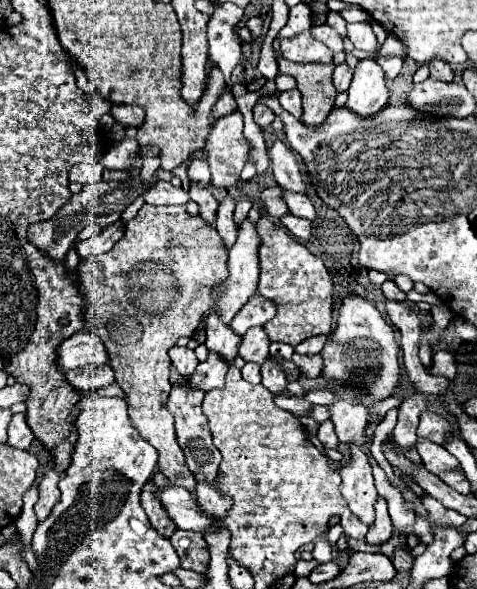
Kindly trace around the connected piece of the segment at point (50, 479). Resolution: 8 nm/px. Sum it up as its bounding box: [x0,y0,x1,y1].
[35,467,63,521]

